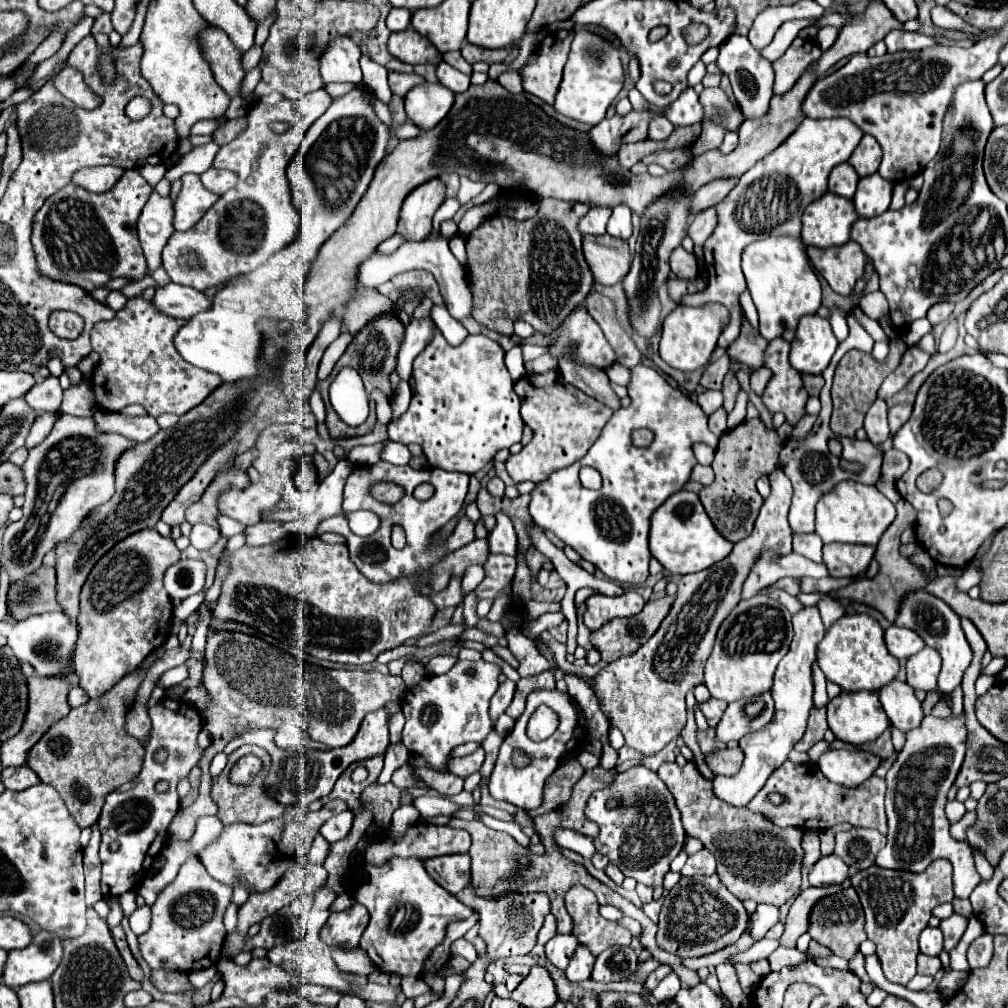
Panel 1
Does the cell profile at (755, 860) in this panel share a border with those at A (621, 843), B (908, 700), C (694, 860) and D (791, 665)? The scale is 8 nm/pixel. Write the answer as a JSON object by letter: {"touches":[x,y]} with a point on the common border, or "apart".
{"A":{"touches":[674,801]},"B":"apart","C":{"touches":[713,856]},"D":{"touches":[725,800]}}

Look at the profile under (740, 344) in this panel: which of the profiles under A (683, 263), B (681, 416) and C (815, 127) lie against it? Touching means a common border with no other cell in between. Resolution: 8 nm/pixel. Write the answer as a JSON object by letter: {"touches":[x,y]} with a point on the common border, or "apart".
{"A":"apart","B":"apart","C":{"touches":[738,332]}}

